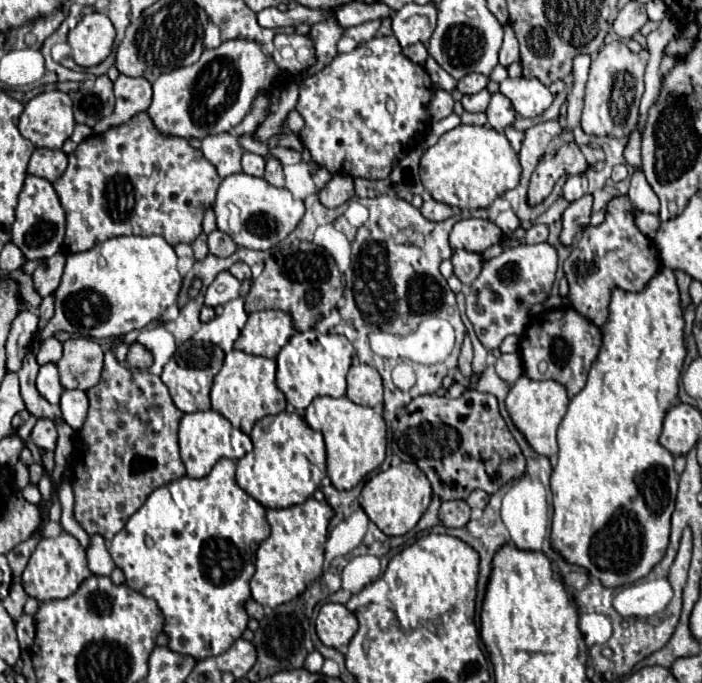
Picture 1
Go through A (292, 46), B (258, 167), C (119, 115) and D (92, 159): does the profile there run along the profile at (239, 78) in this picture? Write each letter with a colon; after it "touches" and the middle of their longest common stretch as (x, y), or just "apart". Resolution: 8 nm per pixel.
A: touches (275, 62)
B: apart
C: touches (151, 97)
D: touches (160, 131)

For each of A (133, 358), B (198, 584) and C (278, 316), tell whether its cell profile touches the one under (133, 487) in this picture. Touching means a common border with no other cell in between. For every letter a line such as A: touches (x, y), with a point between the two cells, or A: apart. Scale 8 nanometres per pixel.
A: touches (136, 368)
B: touches (142, 505)
C: apart

